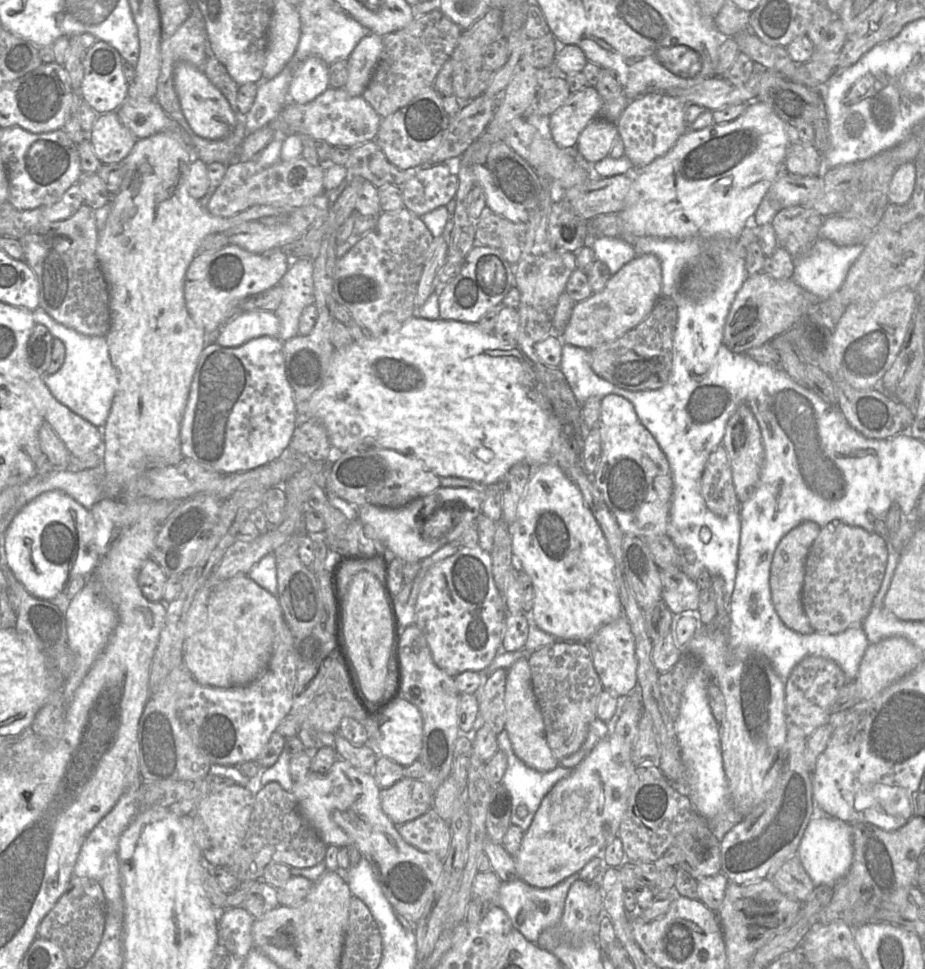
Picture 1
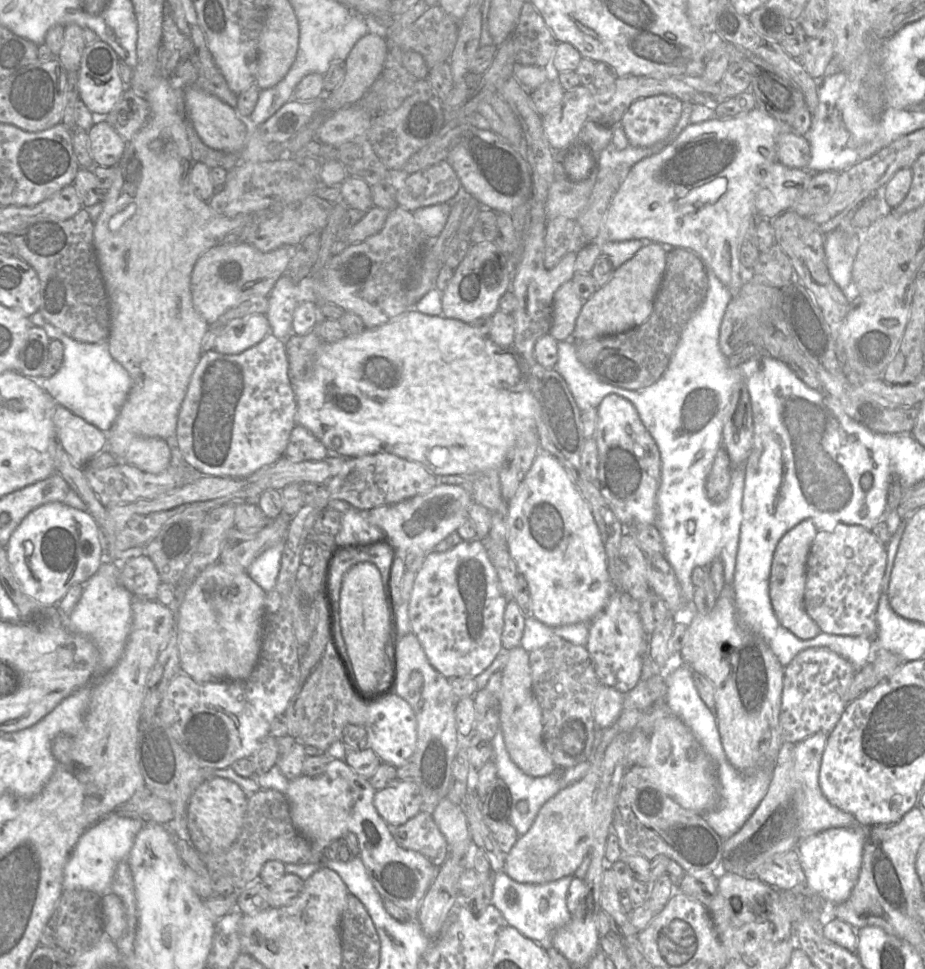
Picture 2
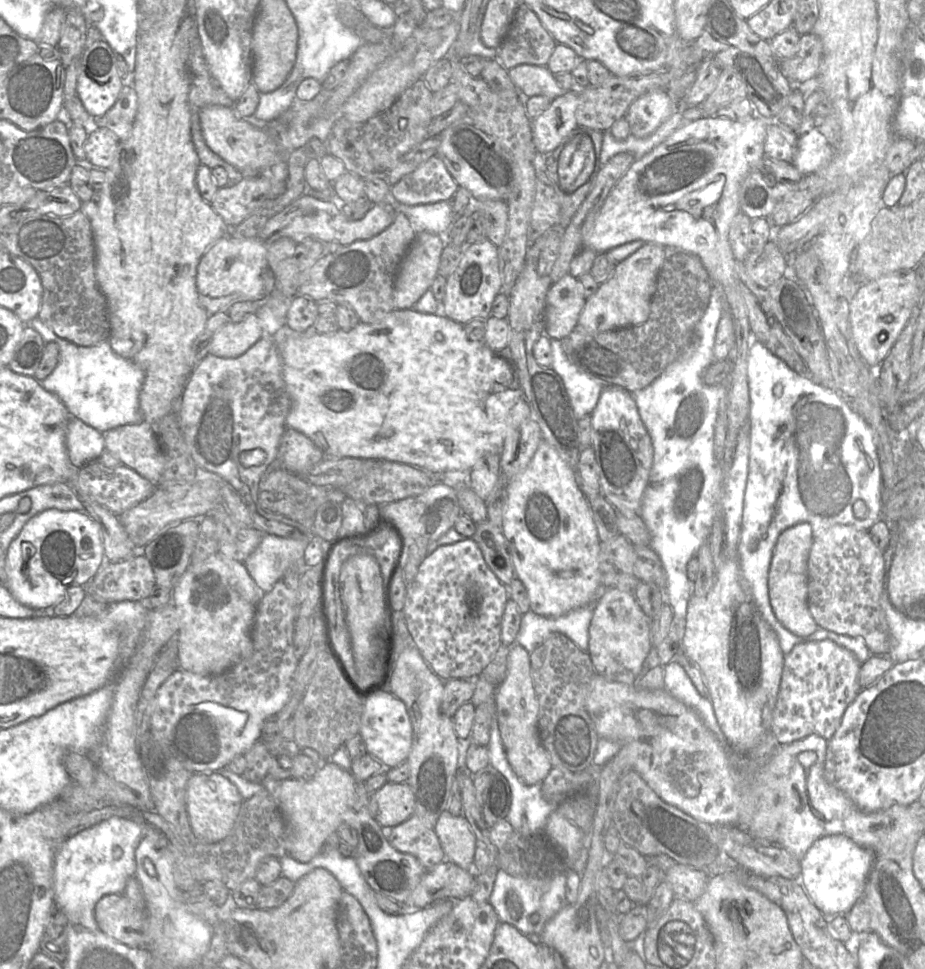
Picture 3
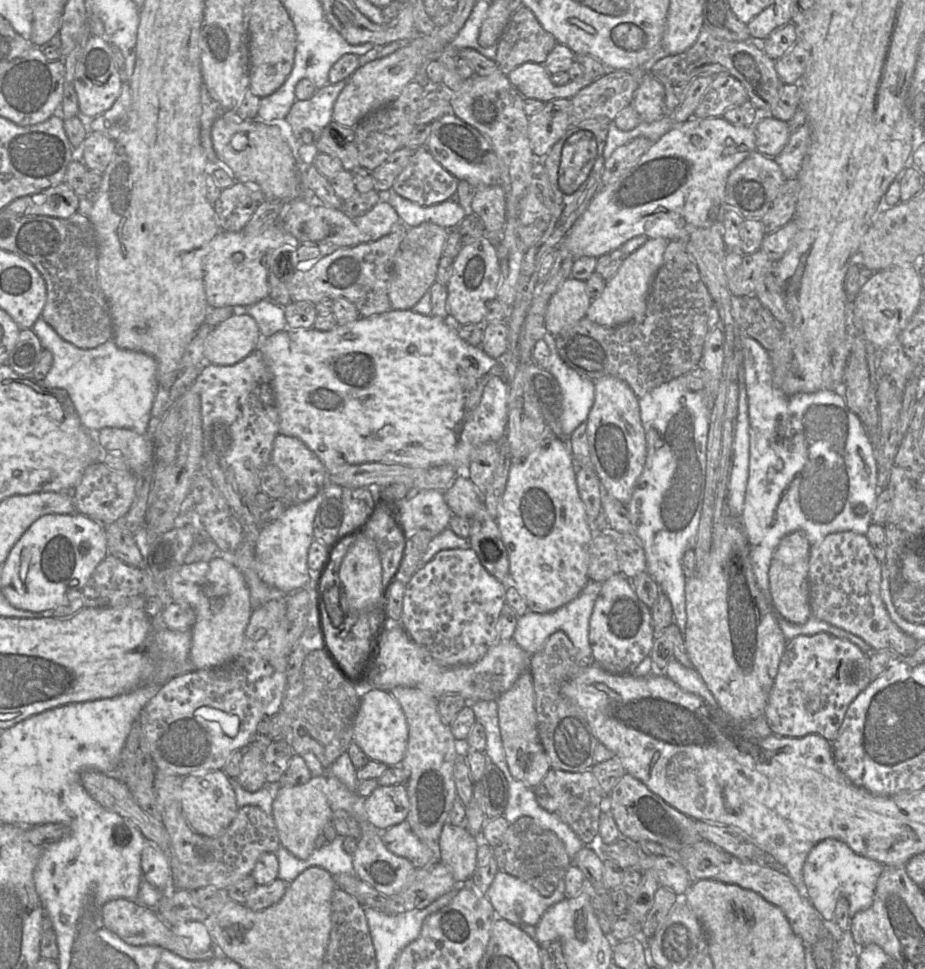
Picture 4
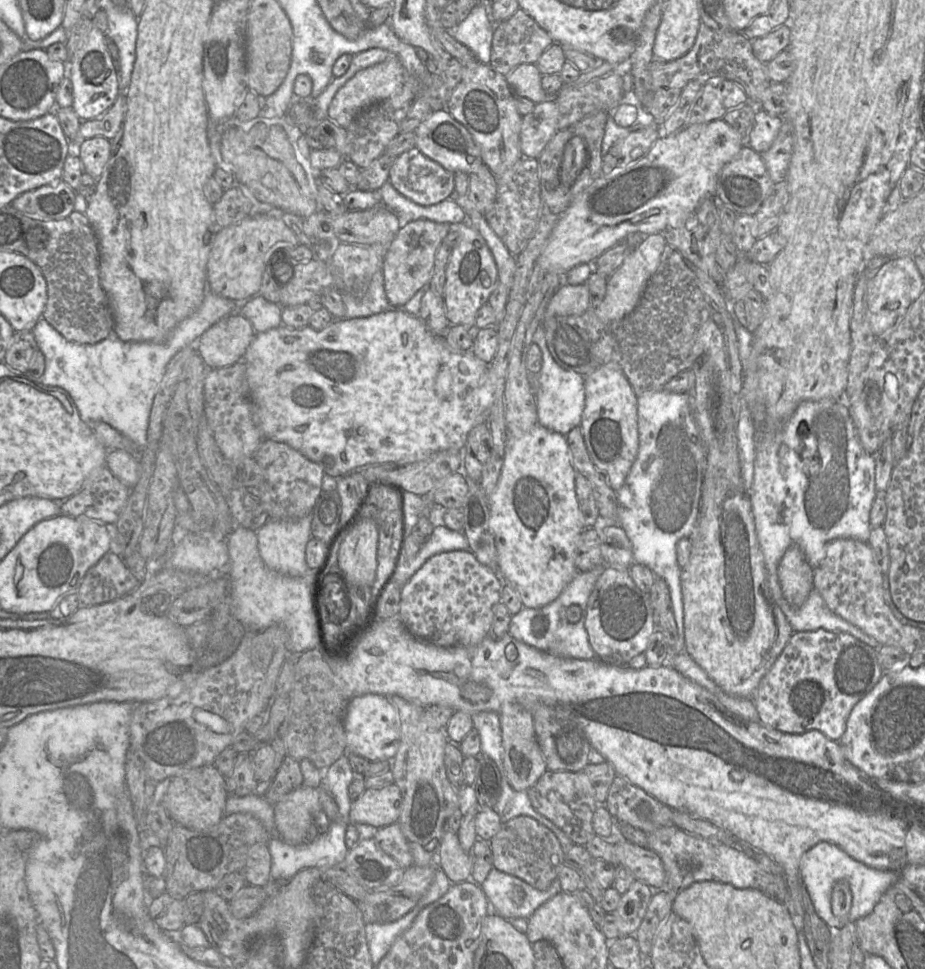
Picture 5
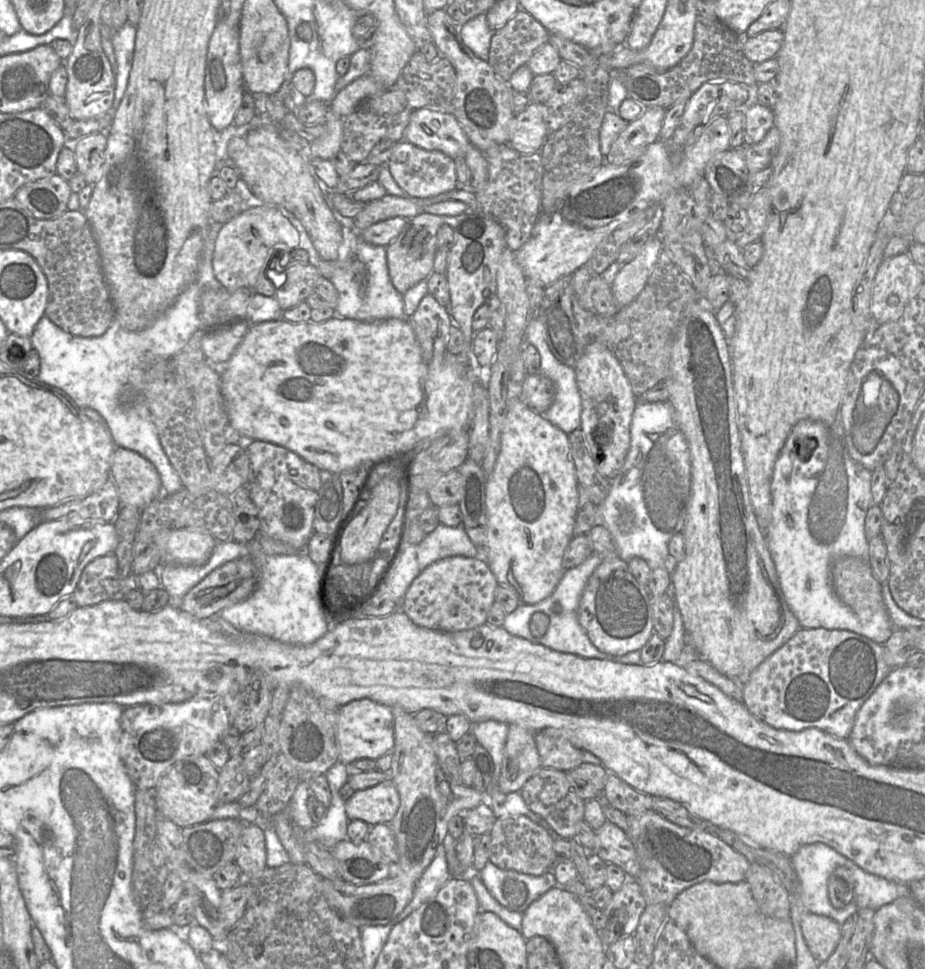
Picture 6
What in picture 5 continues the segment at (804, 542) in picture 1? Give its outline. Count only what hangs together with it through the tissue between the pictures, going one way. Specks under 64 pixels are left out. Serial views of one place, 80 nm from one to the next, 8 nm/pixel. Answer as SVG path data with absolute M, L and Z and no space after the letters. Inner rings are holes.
M798 545L785 551L777 576L784 599L794 607L801 607L813 589L813 570Z

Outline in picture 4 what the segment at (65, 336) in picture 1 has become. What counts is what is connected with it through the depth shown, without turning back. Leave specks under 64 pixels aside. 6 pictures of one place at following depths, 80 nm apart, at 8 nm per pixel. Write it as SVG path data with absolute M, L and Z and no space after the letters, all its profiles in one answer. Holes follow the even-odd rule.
M41 317L31 329L43 349L49 350L53 356L52 367L42 385L65 390L87 430L98 432L107 427L124 428L146 435L158 388L157 362L153 357L120 349L113 339L96 348L78 348L63 340Z

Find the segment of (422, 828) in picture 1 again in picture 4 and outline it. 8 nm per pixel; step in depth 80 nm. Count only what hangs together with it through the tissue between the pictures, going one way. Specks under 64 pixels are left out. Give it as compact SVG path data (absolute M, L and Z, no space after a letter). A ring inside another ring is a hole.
M406 819L383 831L381 837L389 851L406 858L416 869L440 861L438 841L421 840Z

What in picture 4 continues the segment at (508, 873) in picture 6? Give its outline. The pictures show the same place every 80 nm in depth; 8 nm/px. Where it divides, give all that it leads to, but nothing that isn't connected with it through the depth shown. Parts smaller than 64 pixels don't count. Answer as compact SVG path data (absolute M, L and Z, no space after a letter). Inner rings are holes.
M498 871L486 896L497 918L517 926L528 924L536 927L551 906L565 899L565 883L561 879L554 892L543 897L523 880Z

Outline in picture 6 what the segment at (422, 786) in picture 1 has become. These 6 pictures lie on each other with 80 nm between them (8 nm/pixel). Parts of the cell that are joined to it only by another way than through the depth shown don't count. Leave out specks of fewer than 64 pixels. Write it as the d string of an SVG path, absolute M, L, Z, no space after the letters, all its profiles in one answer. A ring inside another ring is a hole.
M391 779L364 790L357 790L345 801L349 820L362 820L369 826L388 824L400 804L399 793Z

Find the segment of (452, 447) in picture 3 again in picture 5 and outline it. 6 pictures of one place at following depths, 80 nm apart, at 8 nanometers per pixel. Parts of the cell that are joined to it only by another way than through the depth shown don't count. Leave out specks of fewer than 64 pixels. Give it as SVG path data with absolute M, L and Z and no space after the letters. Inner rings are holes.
M391 308L368 317L336 319L322 330L315 330L309 325L303 328L291 328L282 324L265 332L256 333L242 360L246 364L255 423L264 439L288 444L311 461L321 465L327 475L336 478L356 472L357 468L365 465L406 465L422 461L439 451L449 449L463 451L469 432L478 424L488 422L488 414L494 399L489 365L472 351L456 351L448 344L445 335L435 335L418 316L408 314L403 308Z

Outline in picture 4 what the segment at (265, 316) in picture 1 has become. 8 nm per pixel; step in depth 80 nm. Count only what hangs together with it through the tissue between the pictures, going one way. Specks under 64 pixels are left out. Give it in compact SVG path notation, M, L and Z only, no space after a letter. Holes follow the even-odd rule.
M246 311L235 313L215 326L205 339L205 362L234 365L253 352L262 338L256 321Z

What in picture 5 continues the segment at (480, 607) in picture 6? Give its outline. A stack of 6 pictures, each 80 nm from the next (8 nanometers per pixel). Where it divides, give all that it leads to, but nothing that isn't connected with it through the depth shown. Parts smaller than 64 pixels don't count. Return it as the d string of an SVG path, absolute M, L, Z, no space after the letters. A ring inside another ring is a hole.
M469 549L442 552L430 557L402 586L398 616L422 641L441 647L475 646L490 635L503 585L498 572L481 564Z

